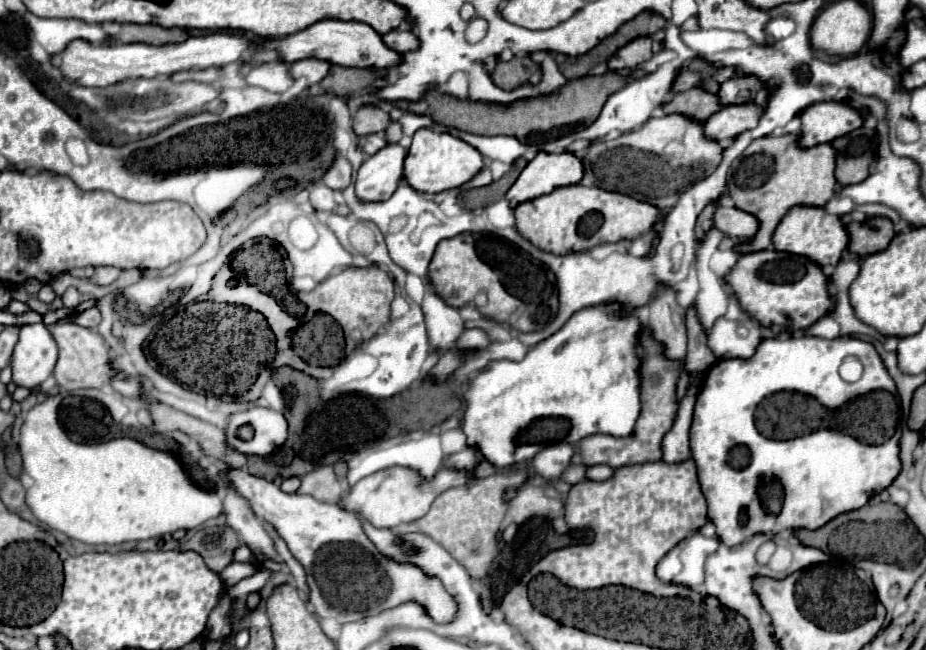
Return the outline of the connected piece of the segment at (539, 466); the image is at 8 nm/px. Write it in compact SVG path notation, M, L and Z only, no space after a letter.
M555 443L555 445L543 447L541 453L537 453L537 457L533 459L535 473L539 473L551 481L559 479L571 467L573 453L575 451L569 443Z

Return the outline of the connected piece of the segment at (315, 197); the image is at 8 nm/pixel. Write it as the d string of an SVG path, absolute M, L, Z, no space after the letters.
M313 185L311 187L311 193L309 193L309 201L313 205L315 211L325 211L325 213L331 213L335 209L335 201L333 201L333 195L335 191L331 191L329 187L325 185Z

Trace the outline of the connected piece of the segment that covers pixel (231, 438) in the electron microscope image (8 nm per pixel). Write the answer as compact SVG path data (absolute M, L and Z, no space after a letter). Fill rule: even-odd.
M253 407L243 413L235 413L227 427L227 441L237 451L245 455L269 457L277 447L281 447L287 439L287 421L281 413L273 409ZM243 425L251 425L255 435L251 441L243 441L237 437L237 429Z

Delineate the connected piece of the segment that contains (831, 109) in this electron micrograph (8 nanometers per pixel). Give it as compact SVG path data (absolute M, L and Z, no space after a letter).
M821 101L805 109L801 115L801 145L815 147L817 143L831 143L863 125L857 109L841 101Z

